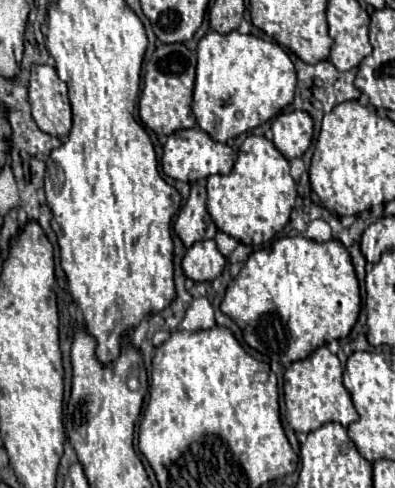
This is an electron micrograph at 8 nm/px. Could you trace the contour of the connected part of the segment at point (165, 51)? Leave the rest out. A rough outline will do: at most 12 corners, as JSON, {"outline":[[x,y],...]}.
{"outline":[[152,53],[138,113],[156,135],[194,127],[196,53]]}

